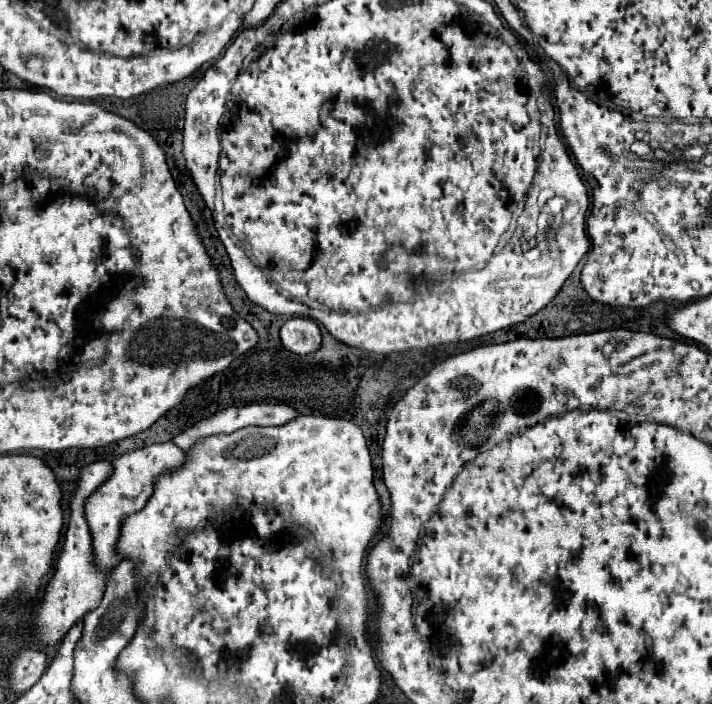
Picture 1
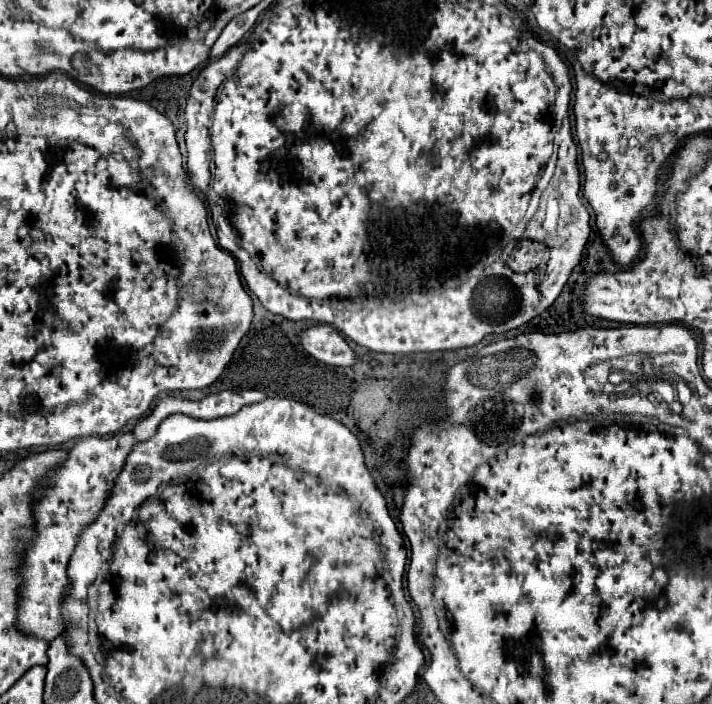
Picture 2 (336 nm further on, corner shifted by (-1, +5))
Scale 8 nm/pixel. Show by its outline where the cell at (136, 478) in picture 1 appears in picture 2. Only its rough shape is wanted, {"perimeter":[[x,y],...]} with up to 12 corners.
{"perimeter":[[133,434],[81,438],[35,504],[19,630],[65,630],[67,564]]}

